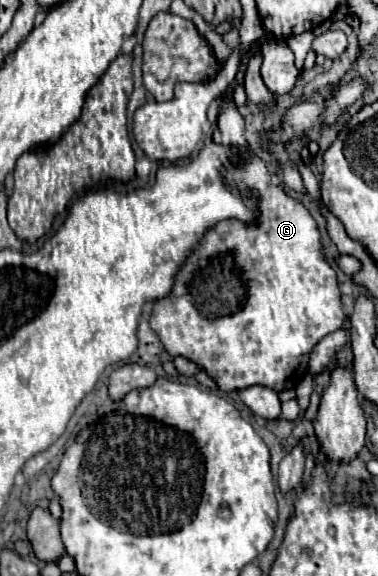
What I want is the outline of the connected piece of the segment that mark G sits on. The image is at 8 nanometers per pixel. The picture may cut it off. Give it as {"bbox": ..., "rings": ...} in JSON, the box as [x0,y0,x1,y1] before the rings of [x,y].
{"bbox":[150,101,346,393],"rings":[[[226,101],[226,105],[220,109],[212,140],[217,144],[232,145],[246,151],[238,161],[224,165],[222,175],[230,187],[234,187],[242,195],[252,195],[258,199],[260,215],[252,223],[244,223],[238,219],[224,219],[216,223],[212,229],[204,233],[204,237],[198,241],[198,247],[194,247],[192,255],[210,257],[214,249],[238,249],[238,257],[242,257],[242,261],[246,261],[246,265],[254,269],[254,293],[250,293],[248,289],[246,305],[238,313],[226,317],[226,321],[214,321],[214,325],[210,325],[210,321],[202,321],[202,317],[194,313],[194,305],[190,305],[190,297],[186,297],[186,289],[182,289],[182,283],[176,281],[166,297],[154,301],[150,327],[160,337],[160,343],[172,357],[184,355],[194,363],[198,363],[218,383],[220,391],[228,393],[252,385],[262,385],[272,391],[294,389],[308,373],[308,355],[312,347],[326,333],[340,329],[346,319],[342,311],[342,295],[338,287],[336,269],[326,261],[322,249],[322,235],[310,211],[298,199],[288,197],[280,185],[272,183],[266,163],[254,153],[254,149],[250,149],[250,143],[246,139],[244,119],[232,101]]]}

